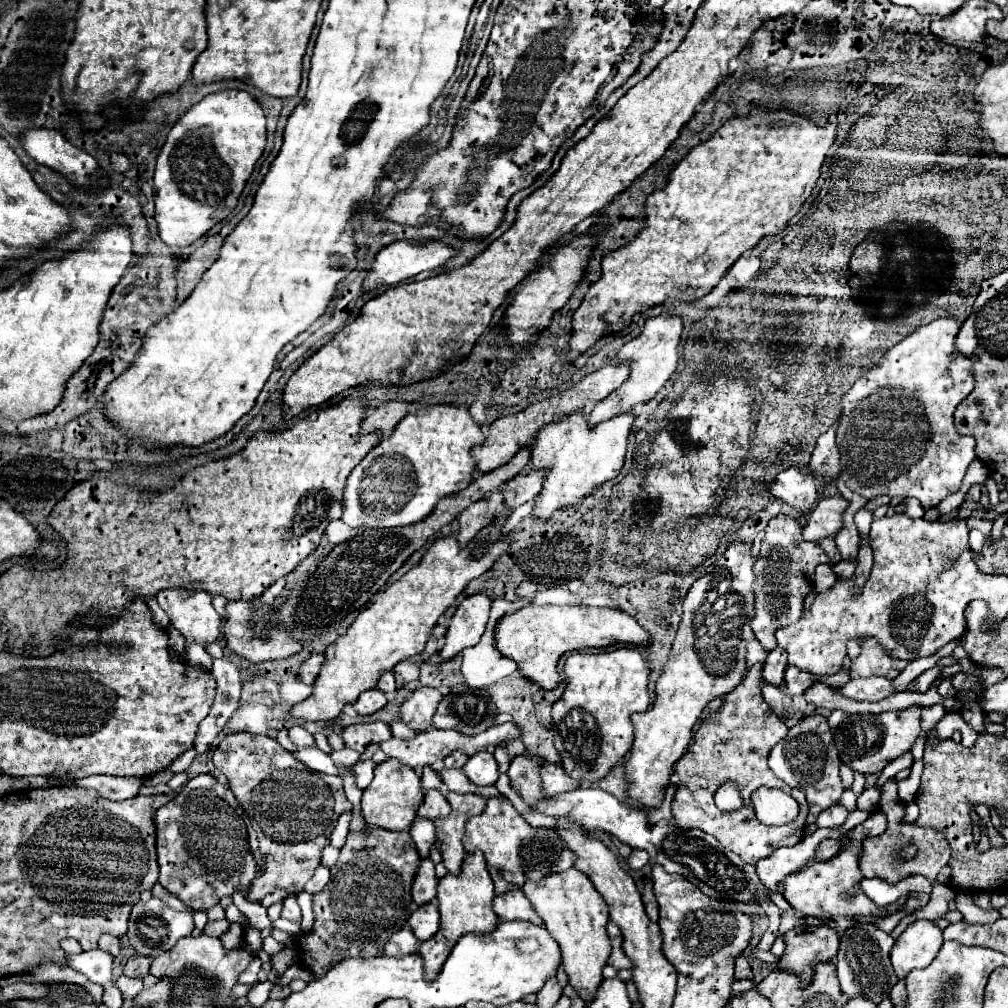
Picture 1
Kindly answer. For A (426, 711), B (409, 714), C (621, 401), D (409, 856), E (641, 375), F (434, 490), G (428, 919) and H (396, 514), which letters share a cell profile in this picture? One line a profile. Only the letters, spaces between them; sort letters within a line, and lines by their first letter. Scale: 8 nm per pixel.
A B
C E
D
F H
G

